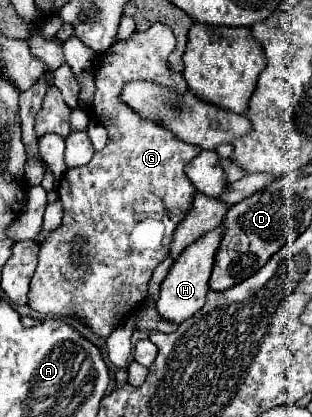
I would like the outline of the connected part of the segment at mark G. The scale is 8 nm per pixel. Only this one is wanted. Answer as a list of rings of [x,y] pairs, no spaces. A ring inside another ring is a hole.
[[[154,24],[144,32],[136,30],[128,40],[116,40],[106,52],[98,56],[98,60],[94,60],[90,74],[94,78],[96,92],[88,102],[88,110],[92,118],[106,128],[108,144],[100,152],[94,152],[94,158],[88,164],[78,166],[74,170],[66,170],[64,178],[60,180],[58,196],[64,206],[64,220],[40,244],[38,268],[30,282],[28,306],[32,310],[54,316],[76,314],[94,330],[94,334],[104,338],[108,338],[112,330],[118,328],[118,324],[146,300],[152,272],[168,256],[172,234],[192,208],[196,194],[196,188],[186,176],[184,168],[202,152],[202,148],[180,140],[178,136],[174,136],[174,132],[170,132],[162,124],[150,118],[142,118],[142,114],[134,112],[122,100],[122,88],[130,80],[146,80],[158,84],[156,80],[168,76],[174,78],[174,84],[160,84],[162,88],[168,88],[170,92],[178,94],[188,90],[184,74],[176,72],[168,64],[168,56],[174,50],[174,46],[176,46],[174,32],[166,24]],[[78,234],[86,238],[86,246],[82,248],[86,264],[74,268],[68,262],[68,254],[72,250],[72,240]]]

